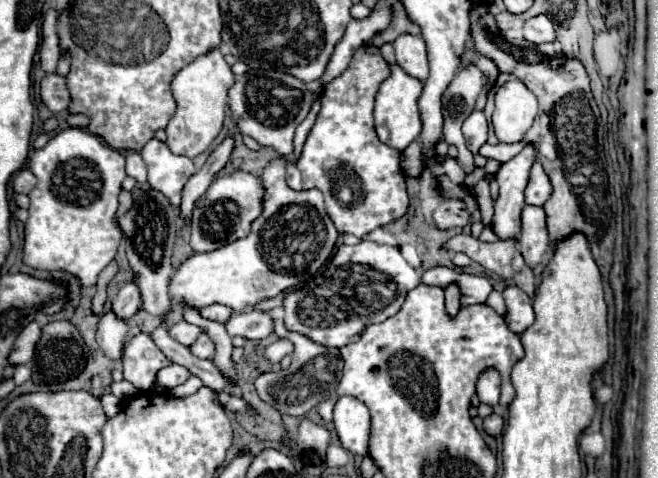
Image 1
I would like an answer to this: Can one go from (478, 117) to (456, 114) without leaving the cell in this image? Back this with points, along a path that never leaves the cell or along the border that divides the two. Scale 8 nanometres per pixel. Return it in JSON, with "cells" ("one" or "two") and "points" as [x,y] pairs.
{"cells":"two","points":[[474,155],[466,146],[466,138],[464,138],[462,126],[466,118],[475,111]]}

